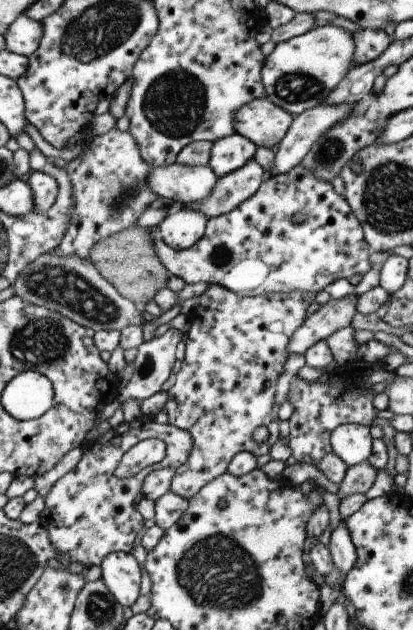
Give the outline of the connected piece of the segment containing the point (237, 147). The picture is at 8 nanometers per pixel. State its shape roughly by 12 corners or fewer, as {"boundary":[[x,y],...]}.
{"boundary":[[213,141],[207,165],[220,177],[252,160],[251,141]]}

